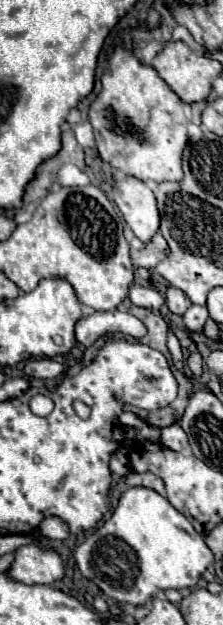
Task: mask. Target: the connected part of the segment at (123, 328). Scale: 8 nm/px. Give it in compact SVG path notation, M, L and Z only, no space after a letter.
M120 310L94 312L76 324L76 340L86 348L92 346L102 336L116 334L116 332L138 338L146 334L146 328L130 312L120 312Z

